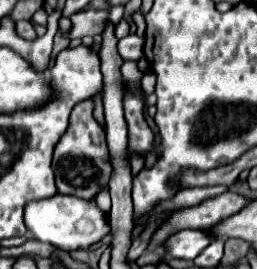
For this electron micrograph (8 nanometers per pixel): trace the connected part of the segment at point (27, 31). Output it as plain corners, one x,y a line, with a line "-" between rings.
18,21
16,23
16,35
26,39
26,41
34,41
36,39
36,31
28,21

